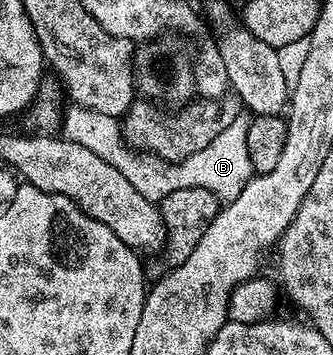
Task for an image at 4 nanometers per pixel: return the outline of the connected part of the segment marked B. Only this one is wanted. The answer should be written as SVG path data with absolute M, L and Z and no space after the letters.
M76 104L74 106L68 107L68 112L65 111L61 116L61 125L63 124L63 129L61 129L61 135L65 139L71 139L73 142L79 142L82 146L85 146L86 149L93 150L94 154L97 154L98 157L103 158L105 162L109 163L111 166L115 166L117 170L121 171L125 174L126 181L130 183L138 191L140 194L145 194L145 198L149 198L150 200L154 200L156 202L162 201L163 197L169 195L173 190L181 190L182 188L204 188L205 190L209 190L216 196L220 202L226 202L228 200L232 200L233 198L237 198L237 194L241 194L241 190L249 181L251 181L251 177L253 175L253 171L251 169L251 164L249 160L249 153L246 146L246 130L248 121L246 119L240 118L233 122L233 126L228 126L226 130L221 130L221 134L217 134L217 138L213 138L213 142L209 142L209 146L205 146L203 150L197 150L192 156L187 156L184 160L178 162L172 162L170 160L162 160L160 156L150 155L142 150L136 150L127 143L127 141L123 137L123 129L121 127L120 121L116 119L116 117L110 116L109 114L99 114L97 110L91 110L86 108L85 106L81 106L80 104Z

